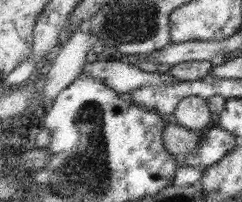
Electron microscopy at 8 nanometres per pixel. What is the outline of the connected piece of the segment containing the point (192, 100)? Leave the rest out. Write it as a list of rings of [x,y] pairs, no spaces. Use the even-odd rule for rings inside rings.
[[[188,96],[182,99],[176,106],[174,117],[176,117],[176,123],[178,123],[178,125],[194,131],[206,129],[215,123],[215,115],[207,106],[207,101],[198,96]]]

